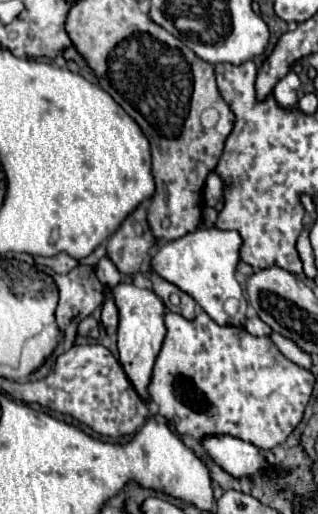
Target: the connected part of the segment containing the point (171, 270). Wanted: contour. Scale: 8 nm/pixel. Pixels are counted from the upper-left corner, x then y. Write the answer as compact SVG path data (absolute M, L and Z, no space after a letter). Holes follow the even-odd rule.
M198 228L196 232L190 232L190 234L186 234L186 236L178 238L178 240L170 240L170 242L166 242L166 244L160 244L158 250L156 250L156 252L152 254L152 258L150 258L150 270L156 272L160 278L168 280L170 284L178 286L182 292L190 294L190 296L198 302L198 306L200 306L216 324L220 324L220 326L238 326L238 328L240 328L240 326L244 326L244 320L246 320L246 316L244 316L244 312L246 312L246 300L244 300L244 294L242 294L240 284L238 284L236 278L234 278L236 264L238 264L238 260L240 260L240 254L238 254L240 246L242 246L242 238L240 238L238 232L234 232L234 230L224 232L224 230L218 230L218 228ZM230 298L238 300L238 304L240 304L240 306L238 306L238 312L236 312L236 318L228 316L226 310L224 310L224 304L226 304L226 300L230 300Z

